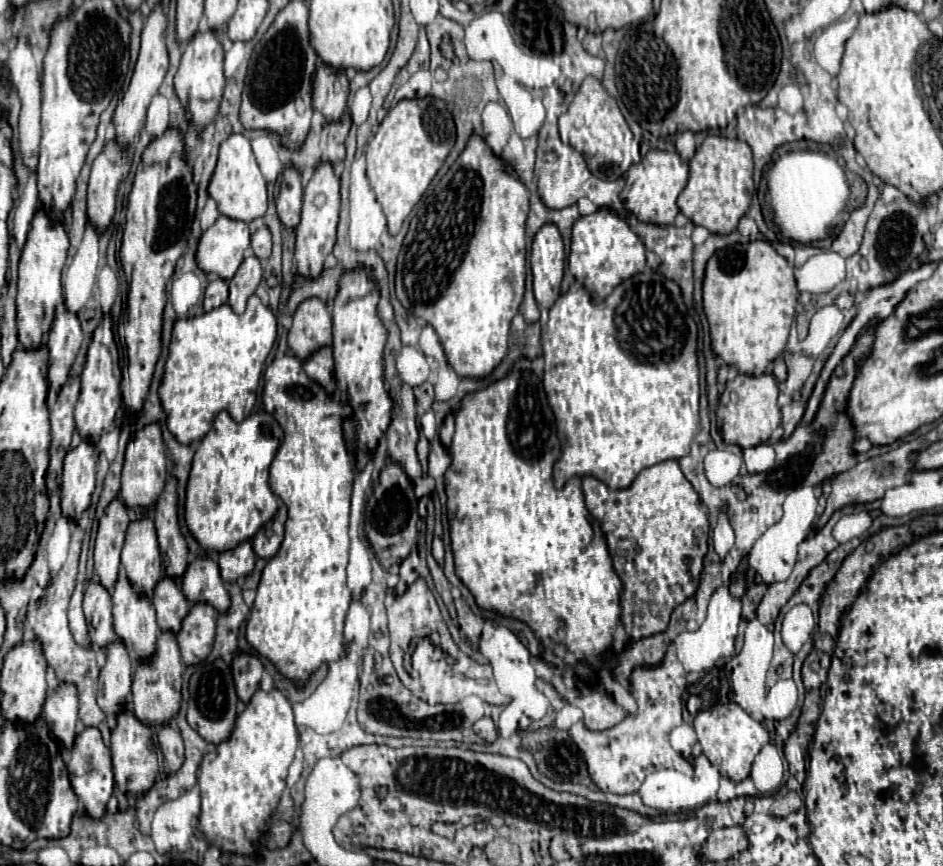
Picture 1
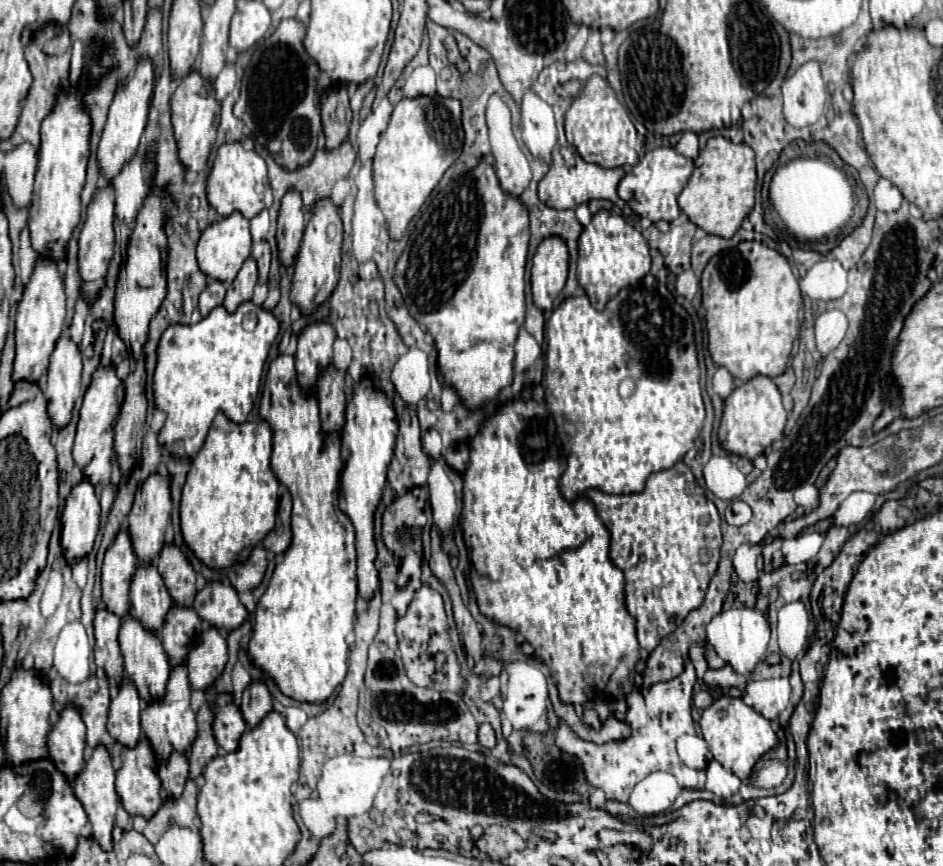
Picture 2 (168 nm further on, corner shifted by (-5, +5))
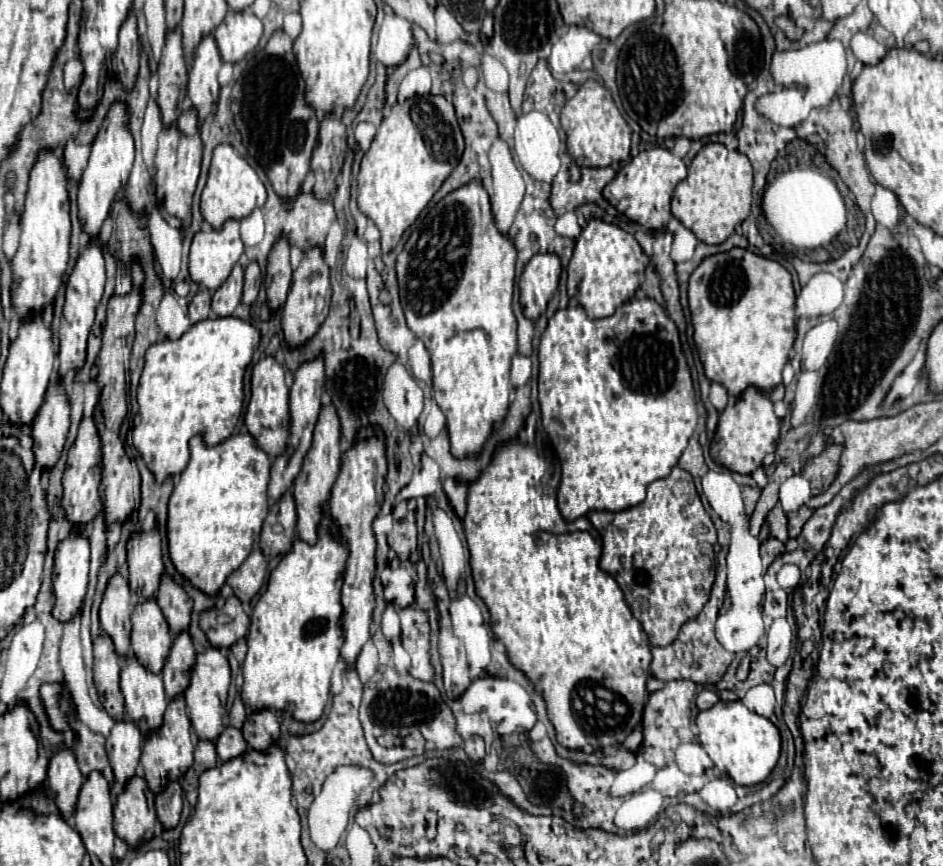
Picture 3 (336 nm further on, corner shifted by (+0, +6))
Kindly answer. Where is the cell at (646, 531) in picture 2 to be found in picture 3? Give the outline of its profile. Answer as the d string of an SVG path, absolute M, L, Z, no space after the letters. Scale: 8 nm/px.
M672 468L668 478L656 480L648 486L648 496L642 504L622 512L590 512L588 520L598 530L602 540L600 568L608 572L624 592L624 600L630 606L634 618L646 630L652 646L668 646L676 640L682 624L694 620L710 598L714 584L714 544L716 530L704 510L696 492L692 476L682 468Z

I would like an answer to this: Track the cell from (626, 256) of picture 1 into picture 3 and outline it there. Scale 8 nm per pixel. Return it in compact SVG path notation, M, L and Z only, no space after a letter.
M590 220L576 240L574 256L568 264L568 296L578 300L588 318L612 316L618 306L626 304L636 294L644 281L648 262L649 258L632 234L614 224Z

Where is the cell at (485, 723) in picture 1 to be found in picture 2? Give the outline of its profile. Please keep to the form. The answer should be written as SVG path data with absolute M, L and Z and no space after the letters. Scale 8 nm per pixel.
M481 723L479 725L479 743L483 745L483 747L487 747L487 749L493 749L495 747L495 731L493 731L493 727L489 725L489 723Z

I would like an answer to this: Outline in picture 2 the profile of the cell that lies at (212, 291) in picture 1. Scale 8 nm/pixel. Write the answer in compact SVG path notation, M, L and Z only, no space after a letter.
M211 281L207 285L207 289L199 297L199 311L201 311L201 315L205 317L213 307L221 305L223 299L225 299L225 293L227 293L227 287L221 281Z

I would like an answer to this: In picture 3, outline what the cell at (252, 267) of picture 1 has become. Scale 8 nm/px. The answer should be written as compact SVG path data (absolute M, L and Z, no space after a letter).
M236 264L228 280L212 296L212 312L216 316L230 316L236 310L242 298L242 284L244 284L244 270L240 264Z

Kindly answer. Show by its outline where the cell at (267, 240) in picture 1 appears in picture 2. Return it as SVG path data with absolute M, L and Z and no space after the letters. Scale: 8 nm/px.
M257 241L257 243L253 243L251 257L257 261L259 279L261 279L261 281L267 281L269 265L271 265L271 247L269 247L269 243L267 243L267 241Z

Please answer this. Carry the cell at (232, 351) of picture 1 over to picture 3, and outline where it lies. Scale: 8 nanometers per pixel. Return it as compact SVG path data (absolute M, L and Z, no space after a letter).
M226 316L226 318L202 320L194 324L178 340L164 340L150 346L150 350L146 352L146 364L140 376L138 396L136 396L140 424L128 432L128 438L132 438L134 448L140 452L142 460L146 462L148 470L154 474L156 482L162 484L166 478L176 476L186 468L190 458L188 440L192 436L200 434L206 446L216 446L232 436L244 400L244 392L242 392L244 370L250 364L258 342L260 342L260 332L256 328L252 328L248 322L240 318Z

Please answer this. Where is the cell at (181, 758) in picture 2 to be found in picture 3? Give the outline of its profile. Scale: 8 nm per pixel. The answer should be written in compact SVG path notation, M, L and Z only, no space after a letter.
M170 782L166 790L156 796L156 814L164 830L176 826L182 814L182 788L178 782Z

